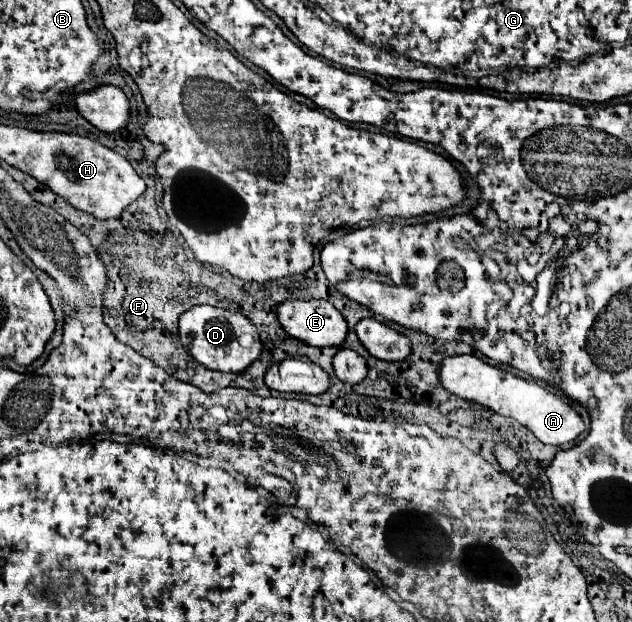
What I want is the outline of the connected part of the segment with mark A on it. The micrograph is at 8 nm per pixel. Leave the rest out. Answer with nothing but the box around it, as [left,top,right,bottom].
[440,355,584,445]

